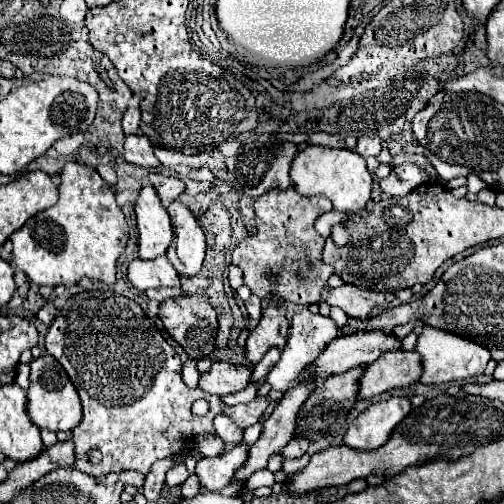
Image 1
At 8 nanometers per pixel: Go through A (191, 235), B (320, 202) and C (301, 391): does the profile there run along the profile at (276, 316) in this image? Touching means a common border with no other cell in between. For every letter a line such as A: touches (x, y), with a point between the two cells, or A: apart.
A: apart
B: touches (275, 301)
C: apart

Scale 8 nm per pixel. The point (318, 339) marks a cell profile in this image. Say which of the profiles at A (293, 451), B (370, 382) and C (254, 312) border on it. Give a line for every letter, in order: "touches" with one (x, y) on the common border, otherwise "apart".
A: apart
B: apart
C: apart

